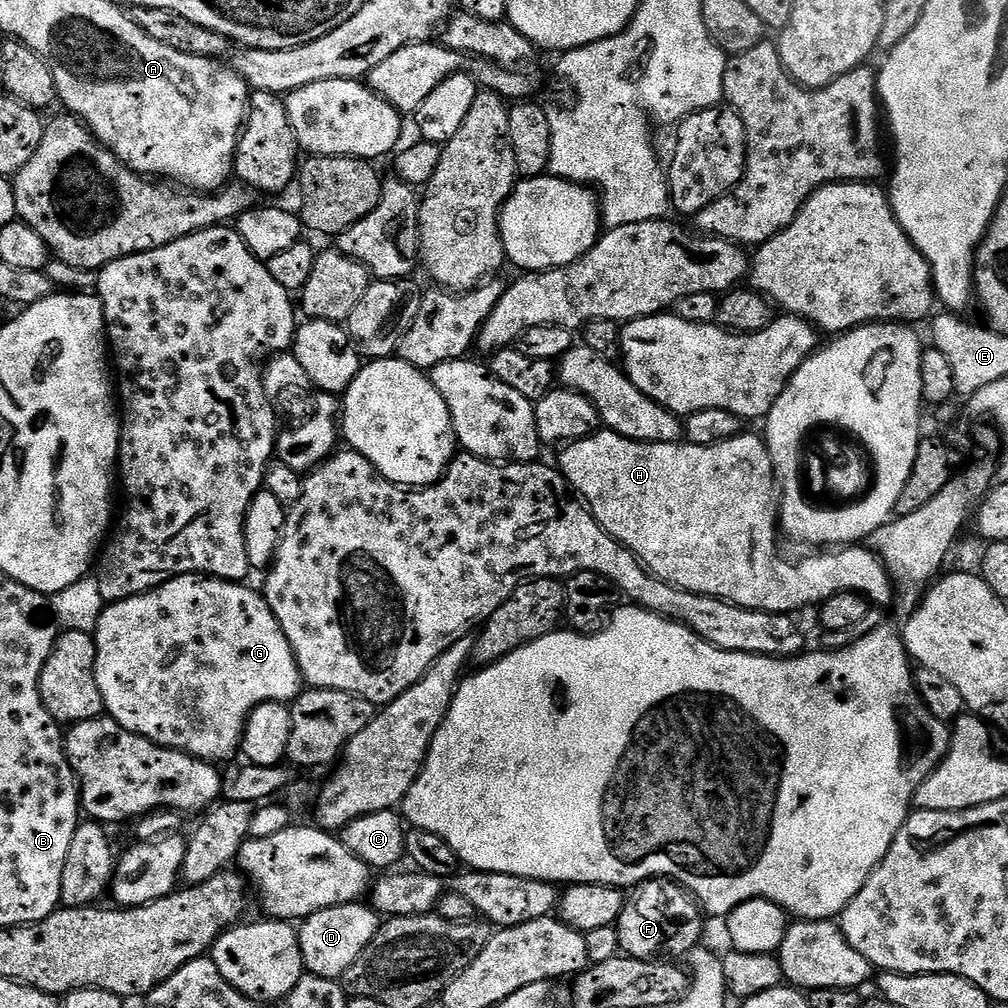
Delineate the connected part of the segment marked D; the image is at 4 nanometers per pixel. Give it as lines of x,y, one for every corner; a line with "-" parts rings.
364,902
323,908
314,914
310,914
302,921
298,928
300,949
302,950
305,969
311,975
321,976
327,980
339,981
343,977
344,972
350,970
350,966
354,966
354,962
358,962
362,950
366,950
366,946
370,946
370,942
375,938
376,931
379,930
381,923
381,917
376,909

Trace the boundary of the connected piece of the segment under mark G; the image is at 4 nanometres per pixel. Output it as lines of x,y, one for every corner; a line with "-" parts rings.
189,574
165,579
164,583
153,588
150,592
143,592
140,596
131,596
125,600
109,603
100,615
100,621
94,633
96,641
96,681
98,690
102,694
104,711
111,719
119,722
126,730
138,734
163,748
177,748
179,752
186,752
200,760
221,762
239,753
244,738
244,721
247,720
259,704
288,704
295,701
302,691
302,677
300,667
296,661
294,650
282,630
278,626
278,618
270,610
259,591
256,592
244,582
233,582
219,578
209,578
203,574

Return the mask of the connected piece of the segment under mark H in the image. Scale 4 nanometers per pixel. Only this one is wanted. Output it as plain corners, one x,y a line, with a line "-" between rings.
601,430
585,440
574,440
563,449
560,456
559,471
564,473
571,491
577,497
583,498
590,505
592,517
599,522
607,532
616,539
624,548
631,550
640,559
640,563
658,577
662,582
678,586
682,590
690,590
694,594
713,596
719,600
726,600
729,604
737,604
740,608
749,608
755,612
782,612
785,614
796,614
799,608
807,604
819,606
825,600
829,600
839,592
859,592
867,596
873,605
891,605
894,600
894,585
892,578
884,569
884,563
880,557
867,546
844,546
839,550
824,550
821,556
808,556
797,564
791,564
788,560
780,557
780,544
776,541
778,536
778,481
776,471
772,468
772,456
768,452
767,443
756,436
741,434
730,438
726,442
718,442
710,446
694,446
687,442
675,444
639,444
625,436
619,436
616,432

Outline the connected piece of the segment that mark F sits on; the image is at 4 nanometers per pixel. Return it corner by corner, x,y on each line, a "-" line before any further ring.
657,878
643,880
627,893
624,909
614,925
620,939
620,950
625,956
633,956
636,960
666,960
675,961
677,958
687,957
693,948
701,943
700,935
704,932
702,909
687,888
674,880

